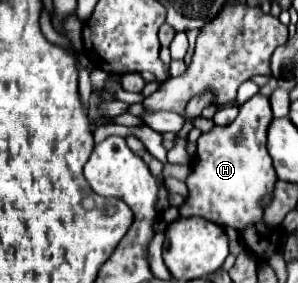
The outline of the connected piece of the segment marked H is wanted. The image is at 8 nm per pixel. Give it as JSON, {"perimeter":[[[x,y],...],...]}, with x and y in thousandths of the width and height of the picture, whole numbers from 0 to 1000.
{"perimeter":[[[866,325],[805,375],[805,403],[772,445],[718,445],[705,466],[685,466],[664,488],[658,580],[644,580],[644,615],[624,636],[638,686],[604,728],[604,763],[617,770],[678,763],[718,792],[792,806],[819,862],[879,919],[940,876],[946,827],[940,806],[886,799],[872,728],[879,693],[913,678],[926,643],[913,558],[893,530],[893,459],[906,431],[906,353]]]}

